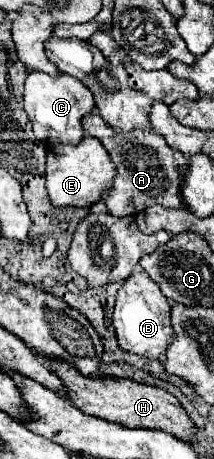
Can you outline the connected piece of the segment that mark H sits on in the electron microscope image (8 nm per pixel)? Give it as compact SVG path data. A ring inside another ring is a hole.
M55 364L49 366L55 374L61 376L63 384L67 386L67 398L85 414L93 414L97 418L103 418L107 422L115 422L127 428L149 428L149 430L161 430L167 434L177 436L183 442L191 442L197 428L193 420L187 416L179 400L155 386L139 384L135 380L113 380L113 378L87 378L81 372L75 372L69 364Z

